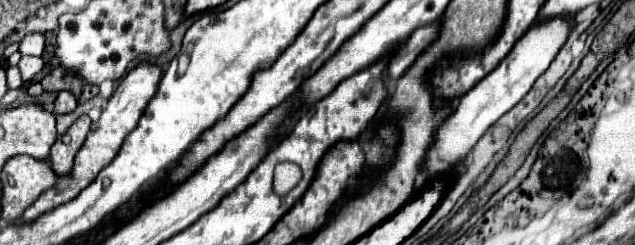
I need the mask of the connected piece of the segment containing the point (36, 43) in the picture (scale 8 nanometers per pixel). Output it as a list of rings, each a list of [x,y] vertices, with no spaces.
[[[28,34],[20,40],[20,54],[22,56],[42,56],[46,46],[46,36],[44,34]]]

